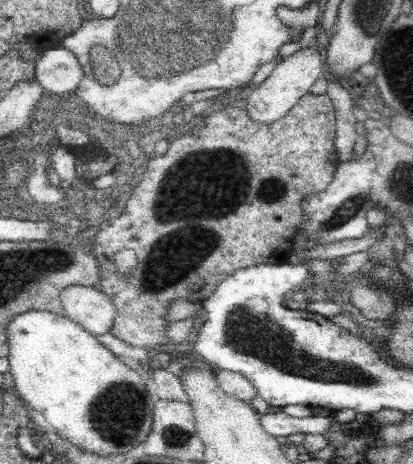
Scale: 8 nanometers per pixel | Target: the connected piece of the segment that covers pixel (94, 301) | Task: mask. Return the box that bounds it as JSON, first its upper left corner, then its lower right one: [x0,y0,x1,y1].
[59,285,117,335]

